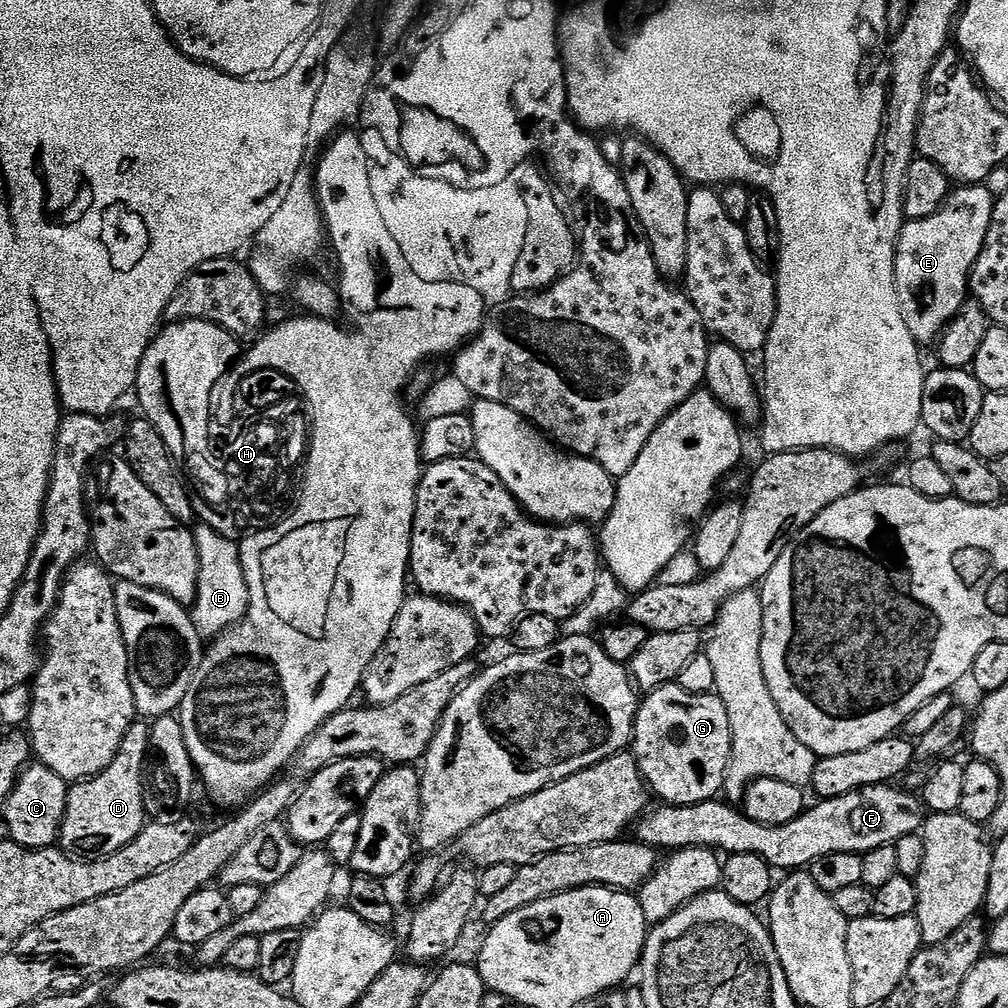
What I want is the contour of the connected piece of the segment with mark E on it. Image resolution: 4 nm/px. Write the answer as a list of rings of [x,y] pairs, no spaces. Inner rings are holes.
[[[983,183],[966,184],[963,186],[956,186],[949,191],[948,197],[945,198],[943,204],[940,205],[939,210],[930,214],[928,218],[921,220],[909,220],[901,227],[900,236],[896,239],[896,293],[898,294],[898,302],[902,306],[902,318],[906,318],[906,330],[910,330],[910,334],[915,338],[916,343],[921,346],[927,346],[928,343],[939,341],[944,329],[949,323],[958,315],[960,307],[965,304],[965,301],[970,296],[970,277],[972,275],[972,267],[976,264],[978,254],[982,252],[982,246],[986,242],[986,234],[990,230],[990,222],[992,215],[996,209],[996,200],[992,192]]]

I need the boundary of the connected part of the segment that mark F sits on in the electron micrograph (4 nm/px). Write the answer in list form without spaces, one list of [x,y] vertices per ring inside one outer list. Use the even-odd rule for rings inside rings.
[[[875,784],[838,798],[817,799],[813,808],[812,805],[805,807],[801,816],[782,826],[754,822],[739,807],[720,798],[697,804],[656,806],[660,808],[645,811],[636,821],[634,836],[640,843],[657,850],[710,848],[724,854],[754,854],[773,870],[804,870],[818,858],[826,858],[826,854],[863,854],[878,850],[878,846],[895,844],[902,838],[917,835],[926,819],[923,803],[910,793],[892,787],[896,786]]]

